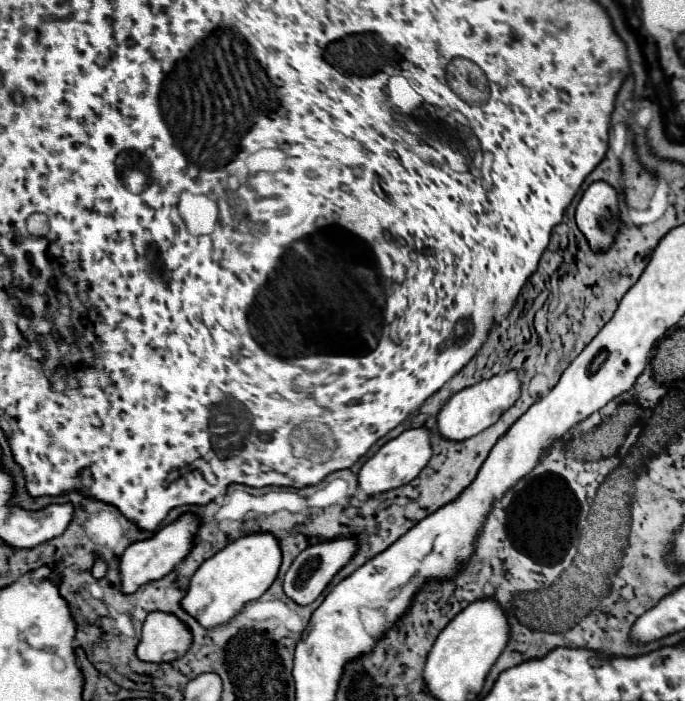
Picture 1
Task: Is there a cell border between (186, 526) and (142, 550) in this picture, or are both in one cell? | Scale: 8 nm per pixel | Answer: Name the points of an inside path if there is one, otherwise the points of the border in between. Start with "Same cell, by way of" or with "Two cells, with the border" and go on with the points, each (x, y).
Same cell, by way of (164, 538)

